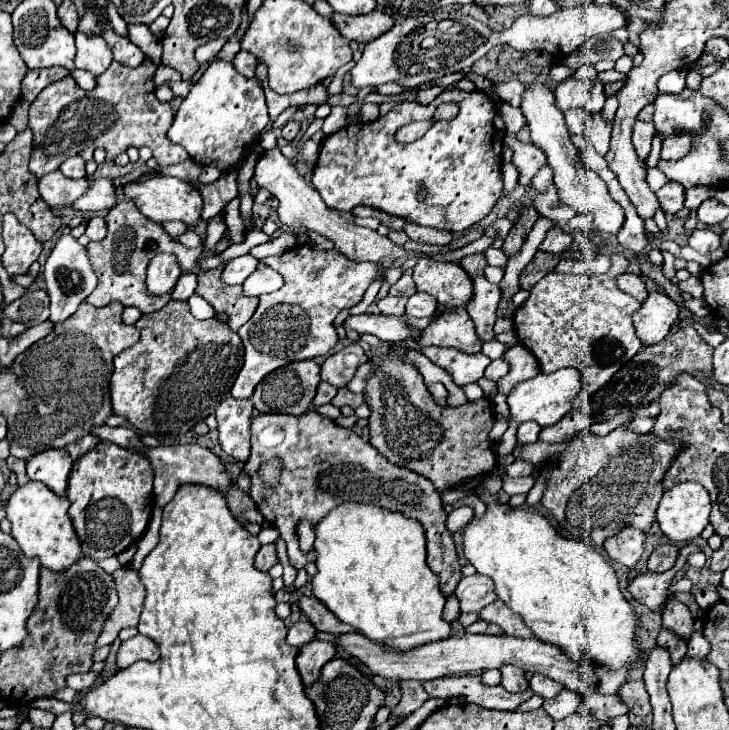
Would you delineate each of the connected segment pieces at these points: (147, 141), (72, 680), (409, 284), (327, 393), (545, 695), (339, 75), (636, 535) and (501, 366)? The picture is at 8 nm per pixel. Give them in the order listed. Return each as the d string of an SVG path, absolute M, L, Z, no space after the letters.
M114 61L106 73L98 77L94 91L84 91L72 77L64 77L48 85L30 105L30 129L34 133L34 149L30 157L30 171L42 177L56 171L62 161L86 147L104 147L106 161L124 153L130 145L150 147L158 165L184 163L188 153L168 141L166 131L172 125L170 103L160 103L154 95L154 71L152 61L144 61L138 69L130 69Z
M92 671L76 673L76 675L66 677L66 685L72 687L74 691L86 691L86 689L90 689L94 685L94 681L96 681L96 675Z
M406 269L402 273L402 277L390 287L388 291L390 295L400 295L400 297L410 297L416 293L416 287L414 287L414 281L412 281L412 269Z
M322 381L322 383L318 385L318 391L316 391L316 397L314 397L312 405L318 407L318 405L324 405L324 403L330 403L332 397L336 395L336 391L338 391L338 389L334 389L330 383L324 383L324 381Z
M532 675L530 687L532 687L534 695L538 695L542 699L552 699L552 697L556 697L564 689L562 683L554 681L550 677L544 677L544 675Z
M352 60L338 69L336 74L334 75L333 81L327 88L329 95L337 95L342 93L344 75L346 74L346 72L349 72L355 66L355 64L356 62Z
M626 527L618 535L606 539L604 549L612 561L622 563L626 567L634 567L642 557L644 539L646 539L646 535L642 531Z
M500 357L500 359L494 359L494 361L488 365L484 377L492 379L492 381L498 381L498 379L502 379L506 373L508 373L508 363L506 363L504 357Z

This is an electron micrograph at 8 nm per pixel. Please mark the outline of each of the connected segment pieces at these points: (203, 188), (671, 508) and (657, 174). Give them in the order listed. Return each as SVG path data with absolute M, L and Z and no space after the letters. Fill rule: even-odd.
M232 171L226 177L220 177L218 181L210 185L202 185L198 181L192 181L192 185L200 191L204 207L202 207L202 219L212 219L218 213L224 211L224 207L238 195L238 173Z
M678 483L664 491L656 509L662 533L670 541L690 541L708 525L710 497L700 483Z
M648 169L648 177L646 177L648 185L652 191L658 191L662 185L666 185L670 179L660 171L660 169Z

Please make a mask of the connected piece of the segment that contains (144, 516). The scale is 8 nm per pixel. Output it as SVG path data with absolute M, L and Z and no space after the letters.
M100 441L74 463L68 477L66 499L70 501L68 513L86 557L94 561L114 557L146 531L154 505L152 481L152 465L142 453L128 451L110 441Z

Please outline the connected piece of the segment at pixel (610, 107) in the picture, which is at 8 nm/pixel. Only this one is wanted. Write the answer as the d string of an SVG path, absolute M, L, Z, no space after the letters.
M615 95L607 97L601 113L604 119L608 121L610 124L613 124L613 120L614 120L618 105L619 103Z

